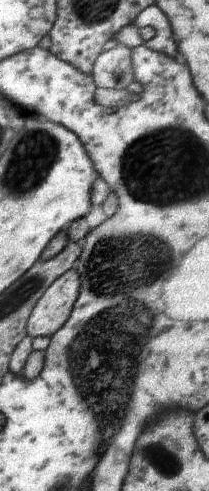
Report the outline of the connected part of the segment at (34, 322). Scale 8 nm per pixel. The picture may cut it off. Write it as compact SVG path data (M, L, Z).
M74 268L59 276L37 301L28 318L26 333L32 339L53 336L69 318L79 291L80 278Z

